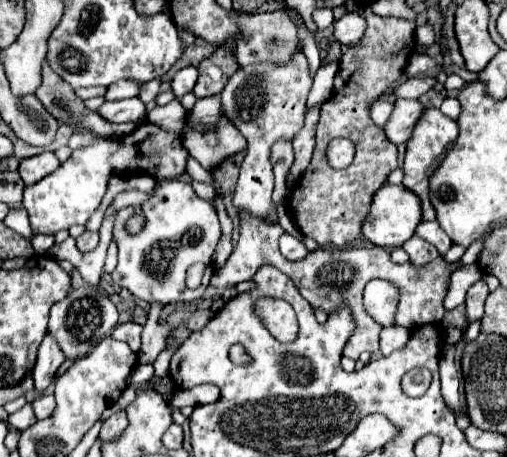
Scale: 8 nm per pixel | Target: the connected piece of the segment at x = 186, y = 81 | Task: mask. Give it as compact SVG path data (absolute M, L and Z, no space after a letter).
M185 67L185 69L177 71L173 75L173 81L171 81L171 89L177 95L177 99L183 97L185 93L189 93L193 89L195 81L197 81L197 69L195 67Z

